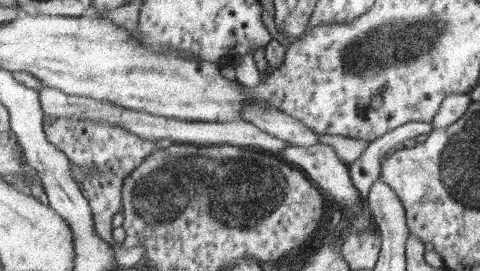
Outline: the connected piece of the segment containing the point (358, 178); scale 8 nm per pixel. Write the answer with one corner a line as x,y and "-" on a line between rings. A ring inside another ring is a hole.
415,122
399,126
391,132
387,132
382,138
377,138
370,143
368,150
356,160
349,164
352,182
356,190
360,192
360,204
369,206
369,195
372,186
382,174
381,163
384,156
391,150
404,149
406,140
414,140
422,134
428,134
434,130
432,122

